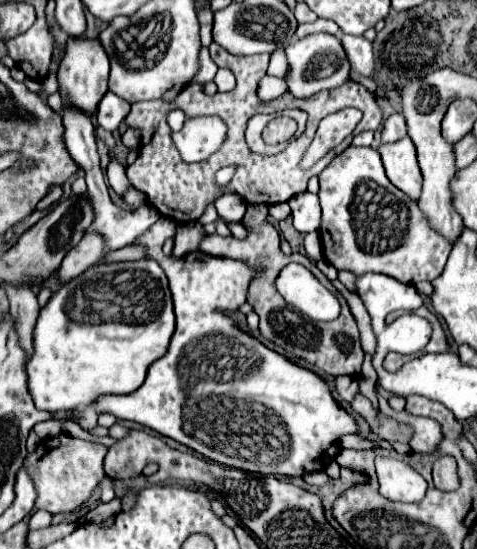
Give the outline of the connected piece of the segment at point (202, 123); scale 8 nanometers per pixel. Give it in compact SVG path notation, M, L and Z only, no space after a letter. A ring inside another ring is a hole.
M219 116L187 118L183 130L171 132L171 138L185 162L203 162L227 140L227 124Z

